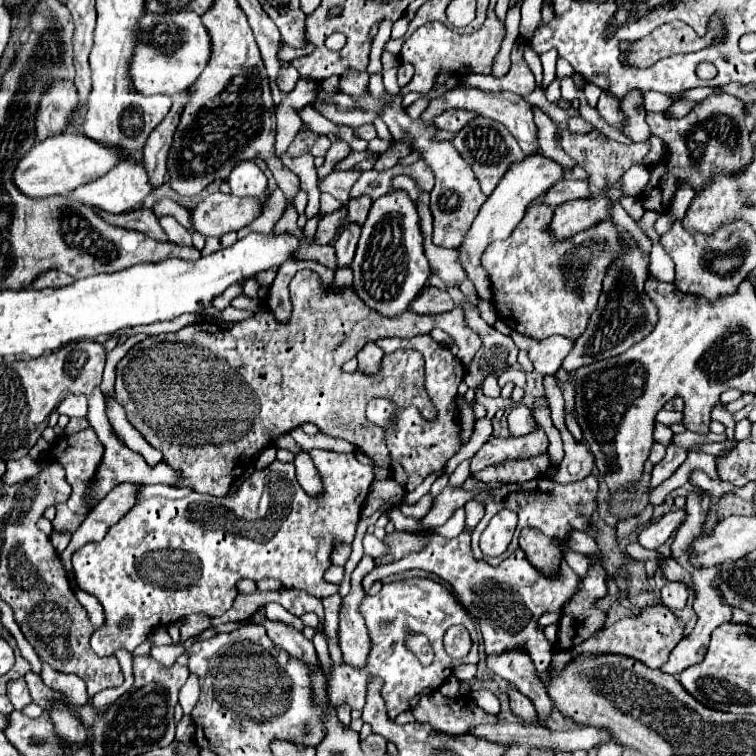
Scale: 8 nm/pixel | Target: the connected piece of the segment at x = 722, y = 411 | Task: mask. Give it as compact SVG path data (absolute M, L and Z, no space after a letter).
M717 403L717 405L714 406L711 419L721 422L726 428L727 438L733 440L736 423L732 414L724 408L724 405Z

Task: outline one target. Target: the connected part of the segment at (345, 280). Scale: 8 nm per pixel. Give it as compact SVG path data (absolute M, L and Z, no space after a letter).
M343 267L335 272L334 280L331 286L338 290L342 287L351 287L353 285L353 273L349 267Z

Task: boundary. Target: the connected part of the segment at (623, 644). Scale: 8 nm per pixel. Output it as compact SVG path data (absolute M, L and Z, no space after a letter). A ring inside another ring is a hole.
M655 605L655 607L641 609L641 613L637 617L625 617L625 619L619 619L615 625L601 629L601 633L597 633L597 637L577 645L575 653L595 653L595 655L619 653L619 655L639 659L645 665L649 665L651 669L659 669L681 639L683 639L681 619L677 619L667 607Z

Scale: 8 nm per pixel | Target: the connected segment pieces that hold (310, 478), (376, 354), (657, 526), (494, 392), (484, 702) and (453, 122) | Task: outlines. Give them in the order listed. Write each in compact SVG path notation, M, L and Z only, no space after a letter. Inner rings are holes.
M295 453L295 469L297 469L297 479L301 483L301 487L309 493L309 495L319 495L323 491L321 487L321 479L317 475L317 469L309 457L309 453Z
M367 343L361 349L361 353L357 353L357 359L359 359L359 371L363 371L365 375L373 375L381 367L383 351L375 343Z
M675 509L665 513L661 519L645 525L639 531L639 543L645 549L659 549L673 533L675 529L687 519L687 511L685 509Z
M487 375L487 377L485 377L485 381L483 381L483 393L485 393L487 397L499 397L501 389L499 389L499 385L497 385L497 377L493 377L493 375Z
M475 689L475 691L471 691L471 697L473 697L473 701L483 711L487 711L487 713L499 713L499 699L491 691L487 691L487 689Z
M447 109L443 111L441 115L435 115L433 117L433 123L443 129L443 131L449 131L449 133L457 133L461 131L461 127L471 121L475 117L473 111L461 111L461 109Z

